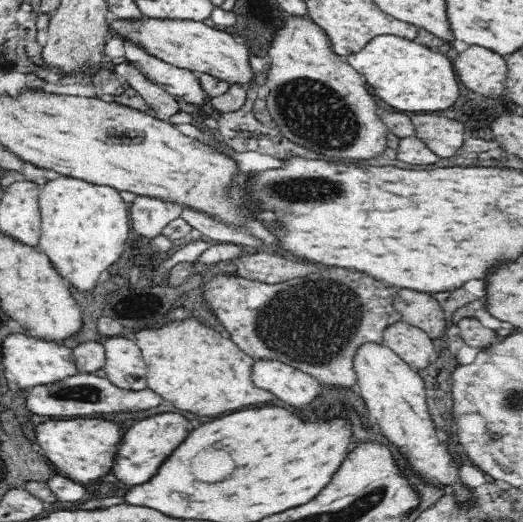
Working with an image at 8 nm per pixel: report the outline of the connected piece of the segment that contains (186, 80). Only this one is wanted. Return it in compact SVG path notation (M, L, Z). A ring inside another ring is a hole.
M122 39L122 42L125 61L136 67L146 79L164 88L175 98L193 103L196 107L204 103L200 80L194 76L193 71L166 63L127 39Z

